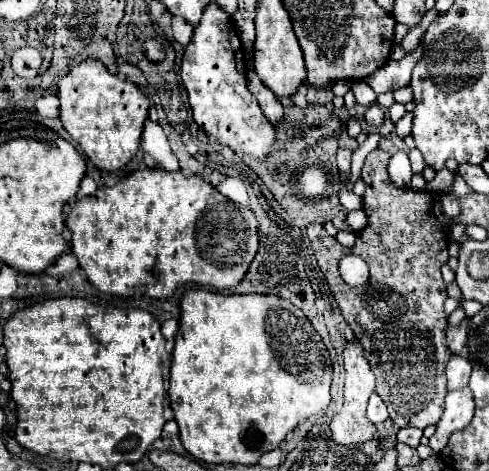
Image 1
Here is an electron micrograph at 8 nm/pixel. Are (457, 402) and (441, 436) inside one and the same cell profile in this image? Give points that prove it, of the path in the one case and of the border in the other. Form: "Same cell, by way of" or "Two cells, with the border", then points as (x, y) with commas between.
Same cell, by way of (446, 419)

